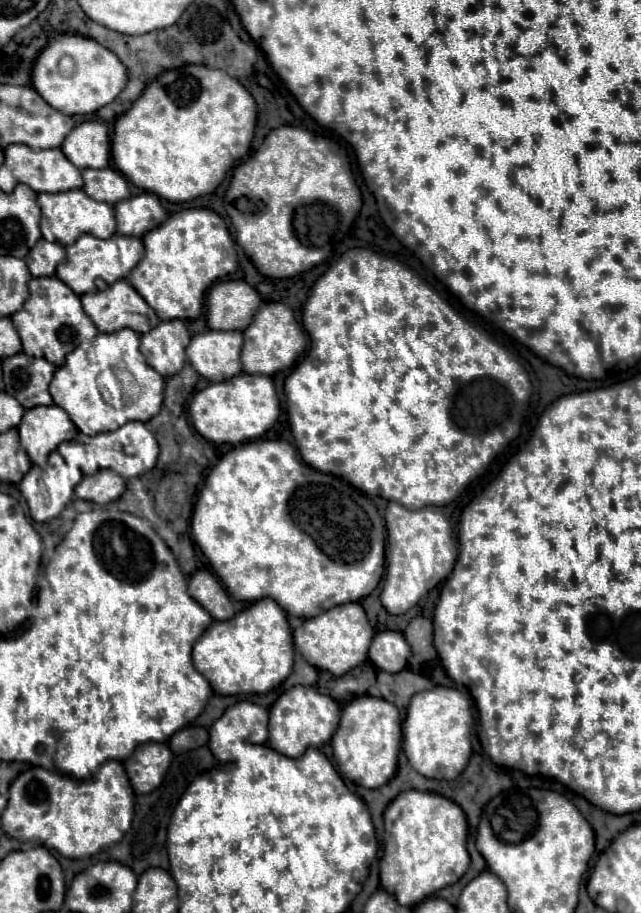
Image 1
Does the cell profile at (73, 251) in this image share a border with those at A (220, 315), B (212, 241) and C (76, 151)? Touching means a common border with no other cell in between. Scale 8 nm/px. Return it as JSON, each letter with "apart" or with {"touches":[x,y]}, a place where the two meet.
{"A":"apart","B":{"touches":[140,259]},"C":"apart"}

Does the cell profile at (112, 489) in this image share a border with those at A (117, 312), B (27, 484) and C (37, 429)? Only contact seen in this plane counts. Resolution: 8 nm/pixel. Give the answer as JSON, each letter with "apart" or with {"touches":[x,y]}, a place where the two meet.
{"A":"apart","B":{"touches":[73,489]},"C":"apart"}

